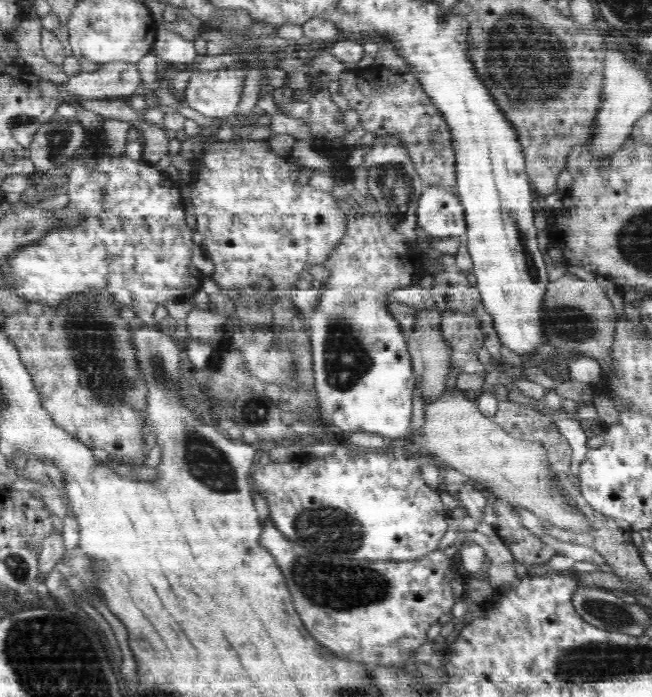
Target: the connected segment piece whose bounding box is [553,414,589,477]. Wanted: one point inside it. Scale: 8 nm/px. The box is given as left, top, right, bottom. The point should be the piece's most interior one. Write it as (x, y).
(570, 428)

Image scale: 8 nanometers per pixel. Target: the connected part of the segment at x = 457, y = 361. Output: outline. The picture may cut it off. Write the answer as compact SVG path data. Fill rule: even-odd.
M444 311L441 316L440 329L446 345L451 349L450 367L457 366L460 372L468 374L484 372L486 377L486 371L478 358L478 353L484 346L484 334L481 330L480 319L466 313Z

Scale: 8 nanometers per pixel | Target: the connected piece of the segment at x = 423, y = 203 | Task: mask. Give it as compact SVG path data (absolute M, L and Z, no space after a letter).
M437 184L425 186L417 206L417 226L434 238L465 236L465 210L458 194Z

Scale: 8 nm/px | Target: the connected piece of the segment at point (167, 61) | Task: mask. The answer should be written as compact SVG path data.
M163 26L157 30L152 49L161 67L190 68L197 59L194 42L185 40L178 32L167 31Z

